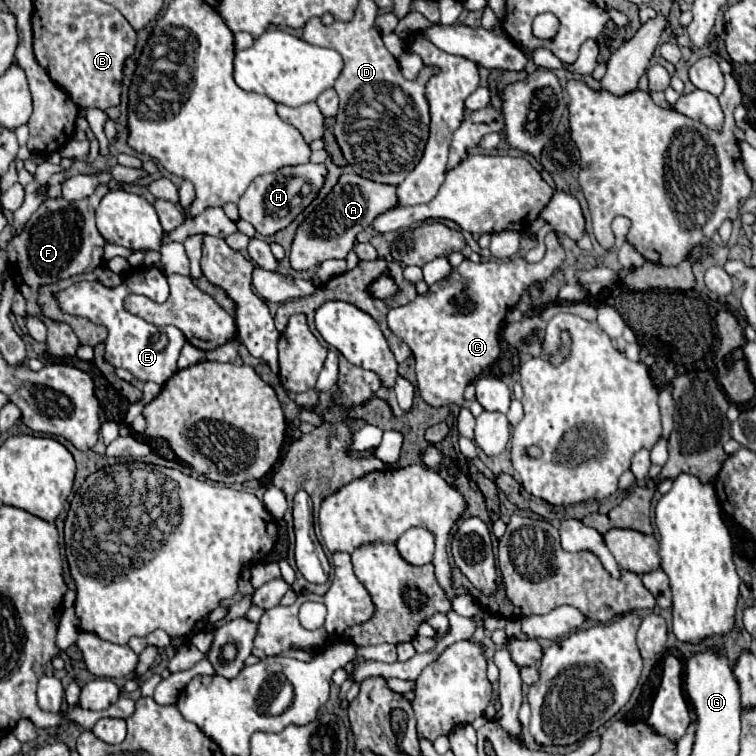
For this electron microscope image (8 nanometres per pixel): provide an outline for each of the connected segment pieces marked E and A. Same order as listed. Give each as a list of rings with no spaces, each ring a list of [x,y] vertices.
[[[139,267],[131,271],[119,287],[105,287],[99,281],[77,281],[71,287],[55,293],[55,299],[61,311],[85,317],[97,325],[107,327],[109,335],[105,339],[105,359],[113,367],[127,369],[139,381],[153,381],[163,385],[177,371],[177,357],[187,339],[173,325],[157,327],[143,321],[141,317],[127,313],[123,309],[123,299],[131,293],[149,295],[149,297],[169,297],[169,285],[165,273],[157,267]]]
[[[357,173],[341,175],[329,195],[299,223],[289,253],[291,269],[307,271],[321,265],[325,259],[345,259],[355,245],[355,237],[365,231],[377,215],[393,209],[395,201],[397,197],[393,185],[379,185],[359,177]]]

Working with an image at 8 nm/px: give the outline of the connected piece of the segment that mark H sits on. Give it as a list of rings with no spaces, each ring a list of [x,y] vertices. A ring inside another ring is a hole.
[[[305,163],[305,165],[281,167],[275,173],[255,177],[255,181],[247,187],[247,191],[239,199],[241,219],[249,221],[257,229],[257,233],[263,237],[269,237],[269,235],[277,233],[279,229],[285,229],[323,187],[325,173],[327,173],[325,165]]]

